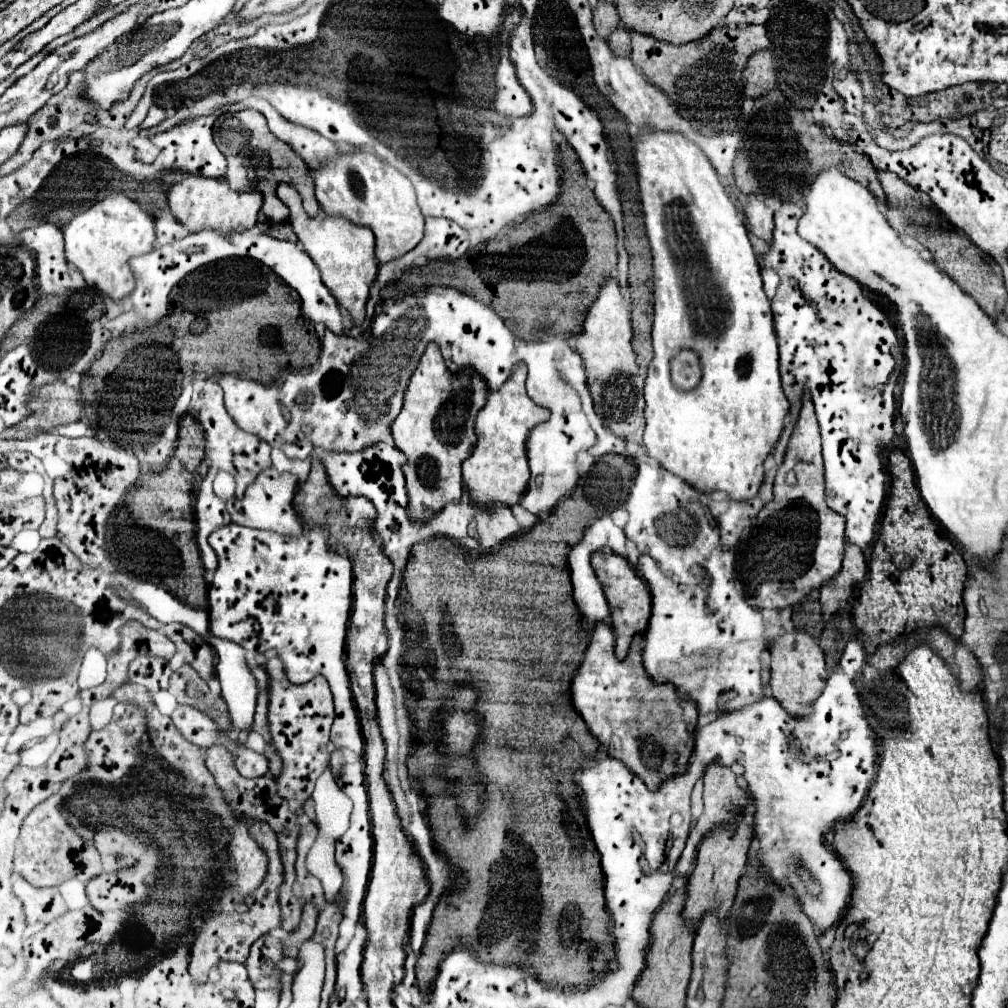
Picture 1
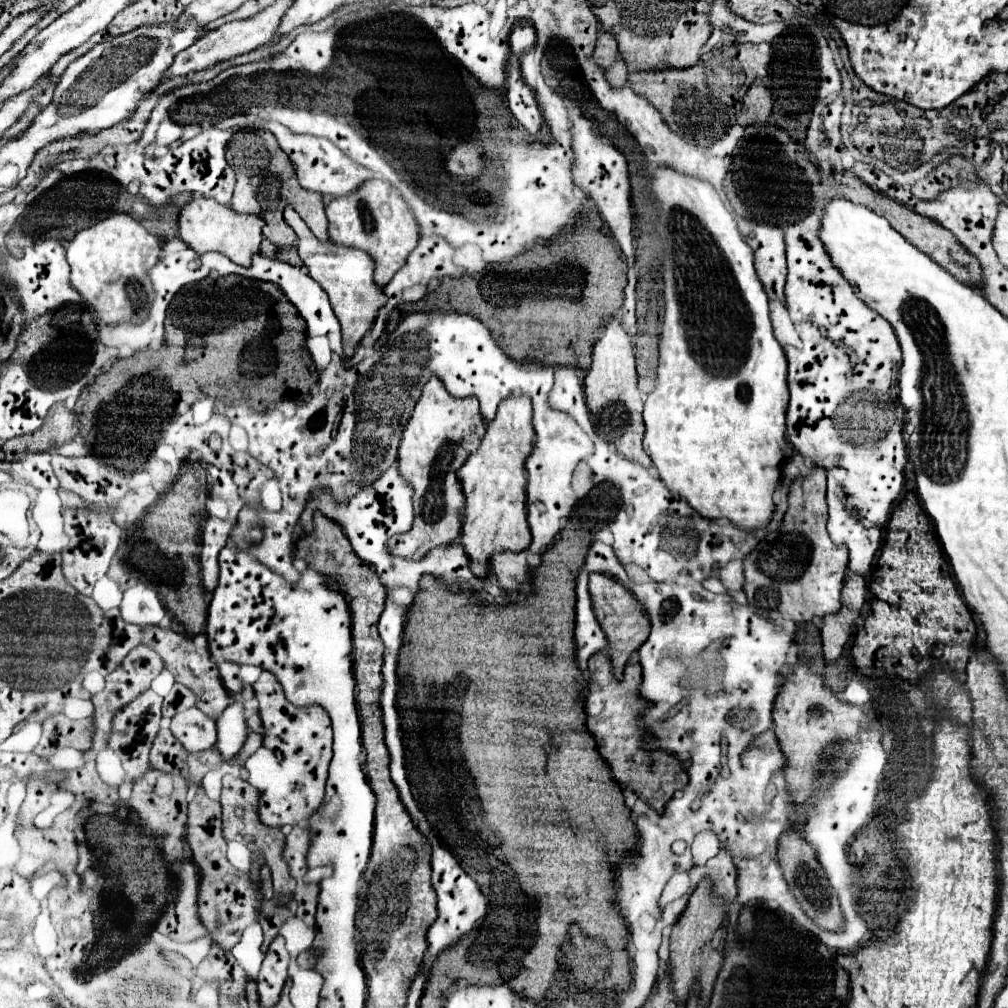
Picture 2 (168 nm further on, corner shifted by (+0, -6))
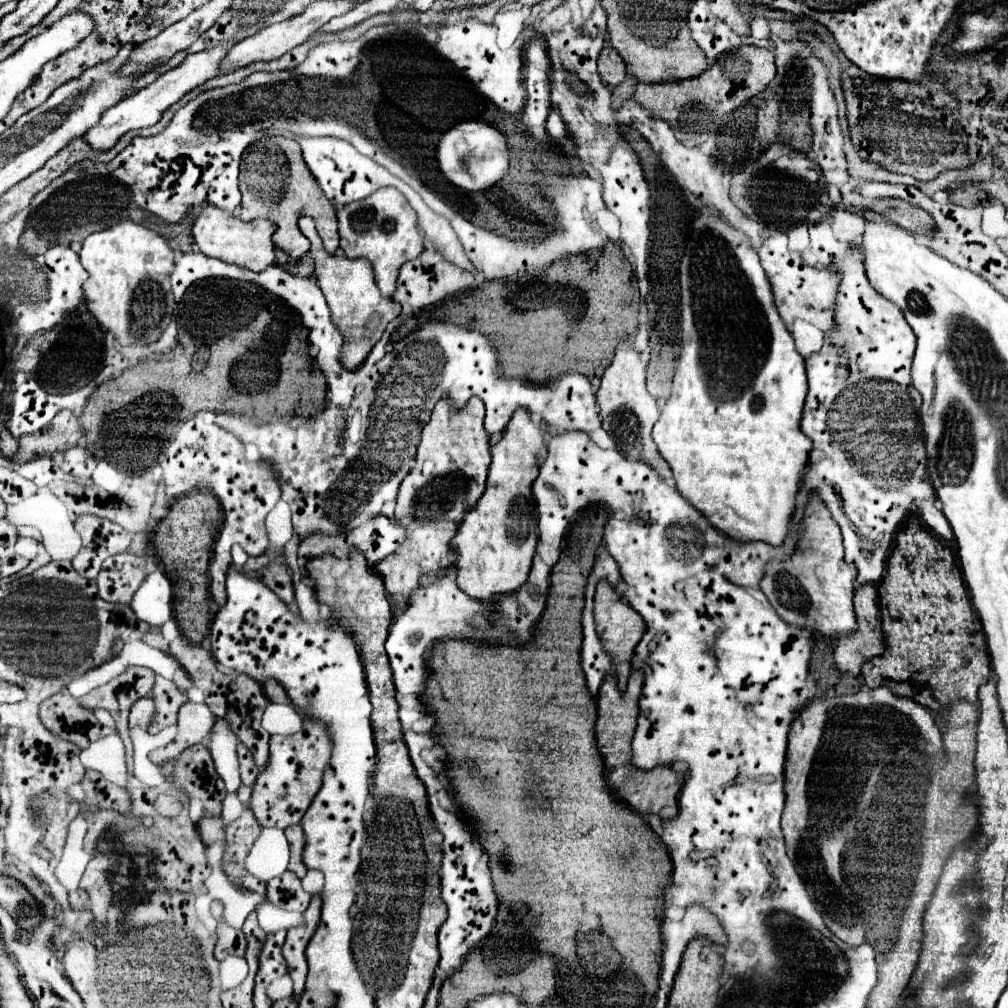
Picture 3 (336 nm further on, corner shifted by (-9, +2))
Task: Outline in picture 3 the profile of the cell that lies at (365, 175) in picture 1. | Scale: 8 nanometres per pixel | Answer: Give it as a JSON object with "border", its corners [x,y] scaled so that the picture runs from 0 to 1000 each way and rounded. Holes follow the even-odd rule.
{"border":[[[378,187],[364,198],[346,202],[334,208],[338,248],[344,256],[362,256],[372,268],[372,278],[382,296],[392,290],[396,266],[404,258],[412,258],[420,250],[420,234],[414,228],[414,212],[404,202],[402,194],[392,187]]]}

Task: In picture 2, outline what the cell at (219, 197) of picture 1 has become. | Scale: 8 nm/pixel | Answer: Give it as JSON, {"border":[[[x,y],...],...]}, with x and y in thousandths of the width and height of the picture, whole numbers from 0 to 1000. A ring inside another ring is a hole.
{"border":[[[192,194],[185,204],[181,204],[177,224],[179,224],[179,236],[196,252],[212,248],[224,252],[230,260],[238,264],[248,264],[250,254],[258,246],[262,218],[254,212],[236,212],[228,204],[216,202],[212,196]]]}

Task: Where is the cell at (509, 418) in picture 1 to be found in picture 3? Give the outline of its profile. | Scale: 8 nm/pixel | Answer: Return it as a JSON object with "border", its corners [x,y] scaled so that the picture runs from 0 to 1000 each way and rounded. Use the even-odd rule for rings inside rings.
{"border":[[[513,407],[505,417],[499,433],[487,444],[487,462],[483,472],[483,486],[475,500],[461,510],[461,516],[449,534],[449,546],[455,550],[451,558],[453,579],[467,593],[489,599],[497,589],[515,585],[523,575],[527,556],[533,542],[533,502],[527,480],[543,454],[543,440],[539,427],[533,423],[523,407]]]}

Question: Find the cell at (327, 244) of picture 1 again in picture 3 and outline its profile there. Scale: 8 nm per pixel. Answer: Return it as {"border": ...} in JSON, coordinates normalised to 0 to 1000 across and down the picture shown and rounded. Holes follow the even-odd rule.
{"border":[[[307,214],[297,216],[297,228],[309,240],[307,252],[313,258],[314,282],[328,308],[328,317],[330,321],[336,323],[336,329],[340,333],[340,345],[336,349],[336,359],[340,361],[342,367],[354,367],[366,353],[368,345],[376,339],[384,321],[398,312],[398,306],[390,298],[378,294],[372,282],[372,276],[370,276],[370,264],[364,258],[348,258],[336,252],[328,254],[320,248],[311,216]]]}

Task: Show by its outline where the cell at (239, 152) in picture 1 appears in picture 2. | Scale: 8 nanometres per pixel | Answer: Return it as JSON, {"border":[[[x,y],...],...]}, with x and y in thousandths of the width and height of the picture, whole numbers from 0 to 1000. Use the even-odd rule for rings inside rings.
{"border":[[[234,129],[224,145],[224,159],[234,171],[234,187],[230,194],[230,206],[238,212],[256,212],[264,218],[262,234],[274,242],[284,244],[292,242],[294,232],[292,228],[282,220],[280,210],[284,204],[292,204],[296,212],[300,212],[300,218],[306,222],[306,226],[315,234],[317,238],[325,238],[325,218],[321,212],[321,200],[319,194],[313,190],[308,190],[298,185],[292,163],[288,161],[286,153],[282,153],[272,139],[272,153],[268,149],[270,131],[266,129]]]}

